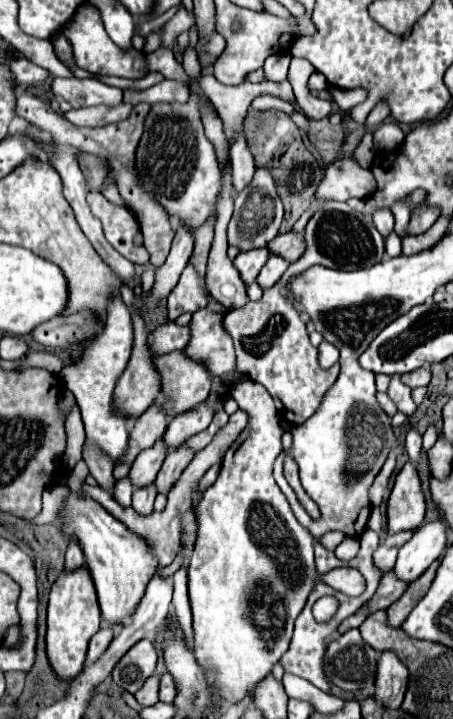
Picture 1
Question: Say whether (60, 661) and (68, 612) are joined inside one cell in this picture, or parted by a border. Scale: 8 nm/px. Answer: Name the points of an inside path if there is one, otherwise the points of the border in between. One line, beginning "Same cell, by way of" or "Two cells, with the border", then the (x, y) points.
Same cell, by way of (60, 654)

